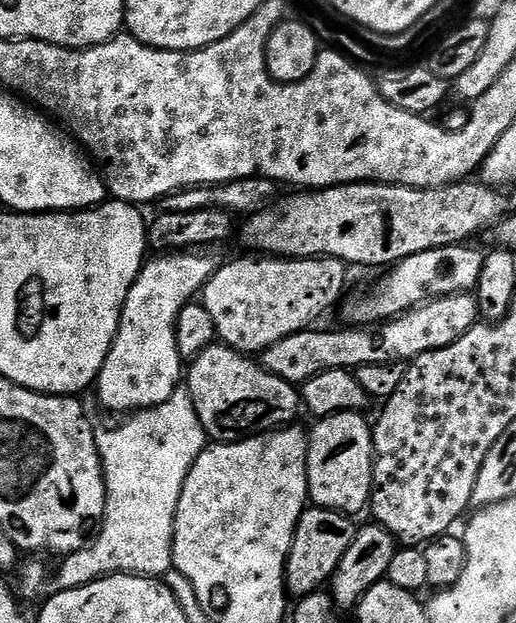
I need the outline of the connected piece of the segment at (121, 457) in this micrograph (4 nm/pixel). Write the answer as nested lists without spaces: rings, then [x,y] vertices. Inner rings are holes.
[[[186,389],[176,390],[162,405],[129,414],[125,419],[128,420],[118,424],[113,431],[101,430],[97,434],[96,444],[100,462],[104,464],[106,485],[104,522],[87,547],[67,556],[61,562],[64,564],[54,571],[56,591],[78,589],[82,585],[90,585],[95,579],[103,579],[105,575],[163,577],[173,570],[172,538],[176,536],[176,510],[182,485],[194,461],[198,461],[206,446],[202,421],[198,421],[194,401]]]

